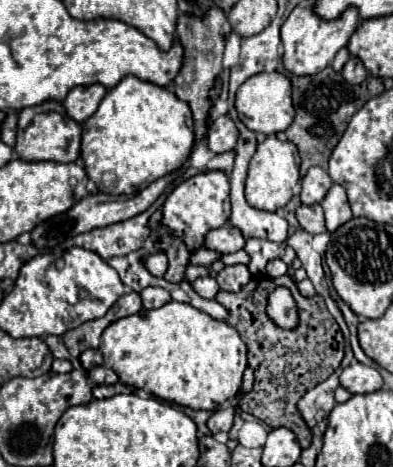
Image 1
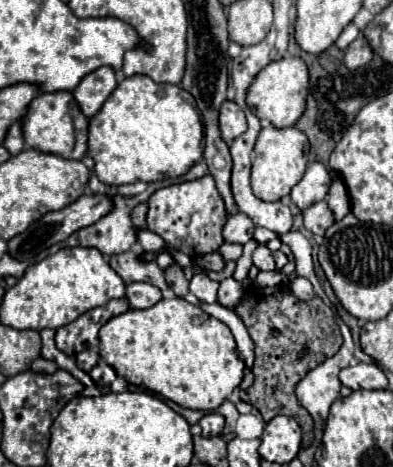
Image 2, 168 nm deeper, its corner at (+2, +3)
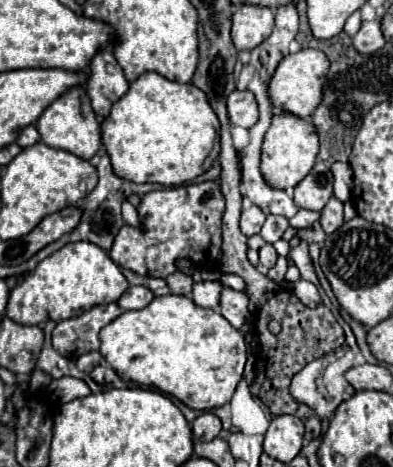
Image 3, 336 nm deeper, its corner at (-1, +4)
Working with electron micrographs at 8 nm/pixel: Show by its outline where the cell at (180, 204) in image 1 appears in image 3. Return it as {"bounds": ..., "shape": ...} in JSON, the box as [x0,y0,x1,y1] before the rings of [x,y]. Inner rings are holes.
{"bounds":[108,181,224,277],"shape":[[[218,181],[190,183],[180,187],[168,187],[150,191],[138,205],[138,217],[142,227],[124,225],[108,255],[114,263],[144,277],[162,277],[178,271],[176,261],[188,259],[194,265],[218,265],[222,257],[222,215],[224,195]]]}

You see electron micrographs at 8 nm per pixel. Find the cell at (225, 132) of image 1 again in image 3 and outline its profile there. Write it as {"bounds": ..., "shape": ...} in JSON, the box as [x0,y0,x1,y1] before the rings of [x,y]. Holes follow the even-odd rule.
{"bounds":[228,91,258,127],"shape":[[[232,91],[228,95],[228,115],[234,125],[252,127],[258,121],[258,103],[252,91]]]}

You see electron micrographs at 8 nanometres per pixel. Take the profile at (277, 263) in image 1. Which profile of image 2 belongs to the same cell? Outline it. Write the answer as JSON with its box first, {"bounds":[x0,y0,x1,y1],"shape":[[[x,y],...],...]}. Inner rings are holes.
{"bounds":[253,246,275,270],"shape":[[[257,246],[255,248],[253,264],[259,270],[275,270],[275,260],[273,260],[273,254],[271,254],[271,250],[267,246]]]}

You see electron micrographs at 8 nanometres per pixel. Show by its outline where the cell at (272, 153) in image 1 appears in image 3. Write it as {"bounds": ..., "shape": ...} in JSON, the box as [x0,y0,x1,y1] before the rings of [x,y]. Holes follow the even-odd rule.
{"bounds":[260,111,318,189],"shape":[[[288,111],[274,115],[272,125],[264,137],[262,165],[260,165],[262,175],[272,187],[292,189],[296,183],[300,183],[310,173],[310,169],[316,163],[316,155],[318,155],[318,135],[316,135],[316,127],[312,121],[290,115]]]}

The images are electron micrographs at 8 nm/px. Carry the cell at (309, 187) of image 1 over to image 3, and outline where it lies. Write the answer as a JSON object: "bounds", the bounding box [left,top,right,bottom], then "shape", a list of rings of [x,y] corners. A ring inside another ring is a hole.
{"bounds":[294,161,332,211],"shape":[[[316,161],[312,171],[294,187],[294,201],[302,209],[320,211],[332,197],[332,173],[324,161]]]}

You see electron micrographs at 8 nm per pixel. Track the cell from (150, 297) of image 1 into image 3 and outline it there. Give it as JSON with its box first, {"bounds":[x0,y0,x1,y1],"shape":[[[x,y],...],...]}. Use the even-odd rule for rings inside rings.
{"bounds":[118,287,154,311],"shape":[[[128,287],[126,293],[118,299],[118,305],[122,311],[128,309],[144,309],[154,299],[154,293],[146,287]]]}

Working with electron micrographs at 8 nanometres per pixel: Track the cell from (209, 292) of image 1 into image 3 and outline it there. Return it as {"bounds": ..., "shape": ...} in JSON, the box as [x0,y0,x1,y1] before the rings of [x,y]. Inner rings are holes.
{"bounds":[192,281,222,307],"shape":[[[200,281],[194,283],[194,291],[192,291],[192,301],[200,307],[218,307],[220,301],[220,293],[222,293],[222,285],[220,281]]]}

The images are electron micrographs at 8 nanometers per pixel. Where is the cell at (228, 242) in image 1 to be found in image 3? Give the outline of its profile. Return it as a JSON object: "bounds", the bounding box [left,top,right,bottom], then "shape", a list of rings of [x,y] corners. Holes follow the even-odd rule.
{"bounds":[240,207,266,237],"shape":[[[250,207],[250,209],[244,209],[244,211],[242,211],[240,229],[242,229],[242,233],[244,233],[246,237],[250,237],[250,235],[260,233],[264,221],[266,221],[264,211],[262,211],[260,207]]]}

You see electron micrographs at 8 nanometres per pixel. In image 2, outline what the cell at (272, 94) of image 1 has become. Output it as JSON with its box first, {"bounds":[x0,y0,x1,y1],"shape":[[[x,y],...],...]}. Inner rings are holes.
{"bounds":[247,58,307,128],"shape":[[[281,58],[277,62],[271,62],[255,80],[251,82],[251,88],[247,90],[247,106],[259,116],[261,120],[271,122],[275,128],[289,128],[293,126],[299,116],[305,110],[305,98],[307,98],[307,66],[299,58]]]}

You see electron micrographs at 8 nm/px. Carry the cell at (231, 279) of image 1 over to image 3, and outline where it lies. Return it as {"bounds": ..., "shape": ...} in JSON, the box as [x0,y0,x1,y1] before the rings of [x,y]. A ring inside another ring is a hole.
{"bounds":[220,287,250,329],"shape":[[[230,287],[222,289],[222,297],[220,297],[220,313],[230,321],[232,327],[236,329],[244,329],[250,311],[248,311],[248,295],[244,291],[234,291]]]}

